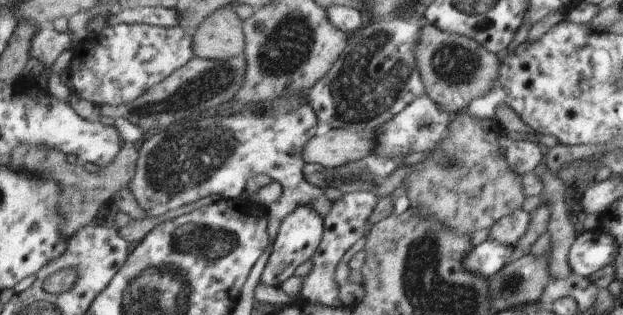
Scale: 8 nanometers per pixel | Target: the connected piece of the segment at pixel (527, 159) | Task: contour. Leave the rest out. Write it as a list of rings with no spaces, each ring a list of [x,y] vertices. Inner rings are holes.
[[[514,140],[506,147],[504,158],[508,169],[515,174],[531,172],[540,162],[542,154],[539,144],[528,140]]]

